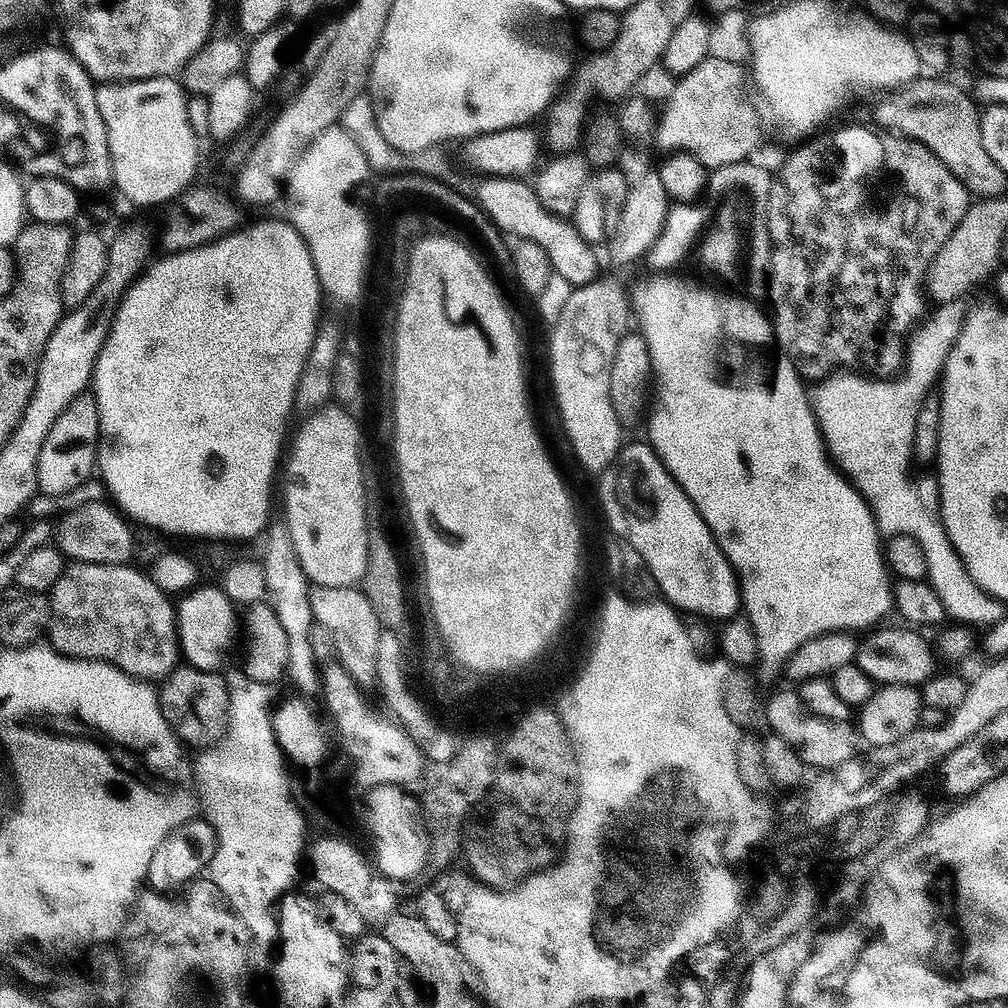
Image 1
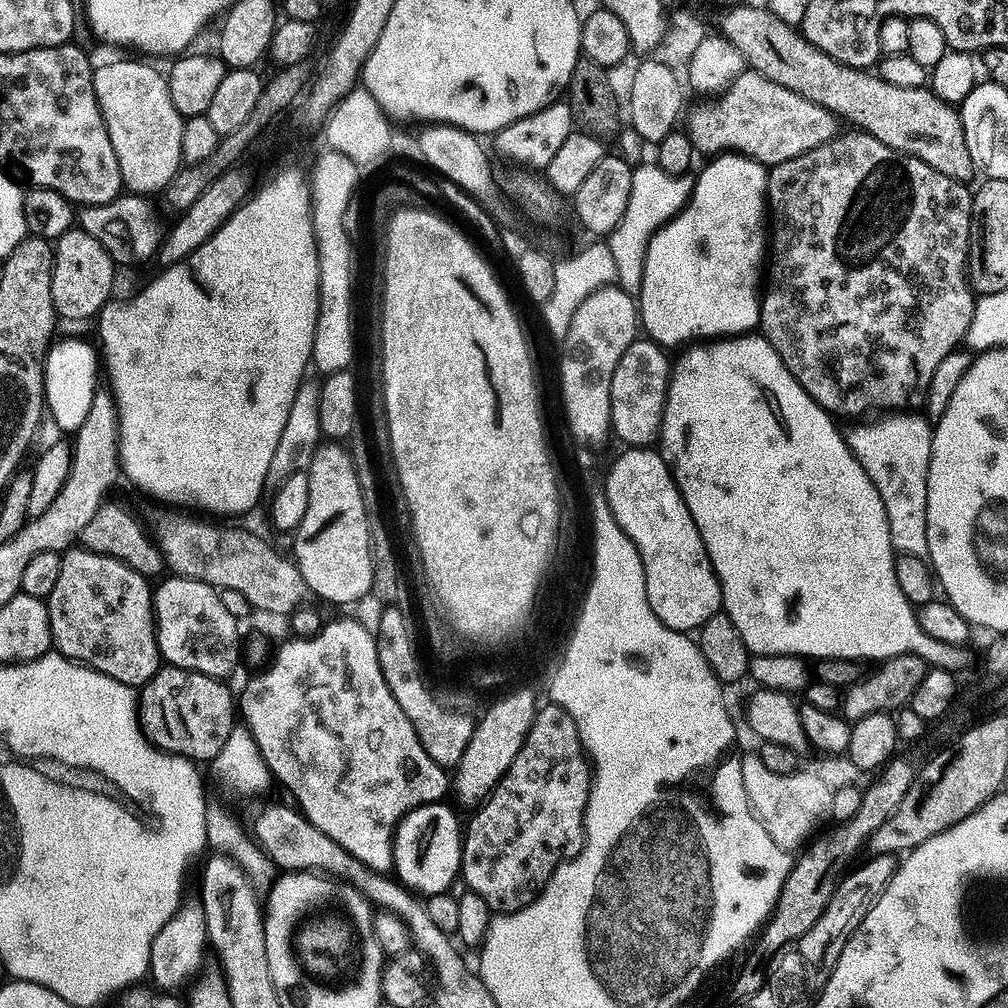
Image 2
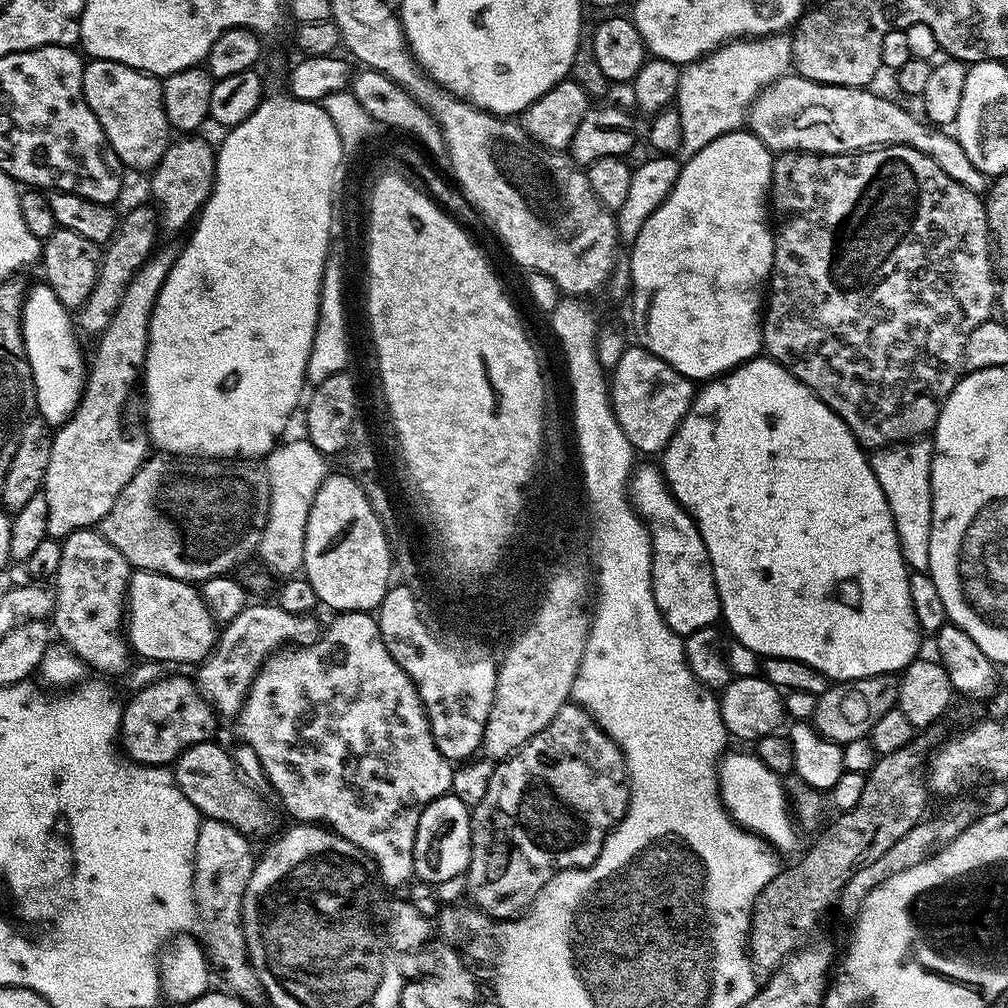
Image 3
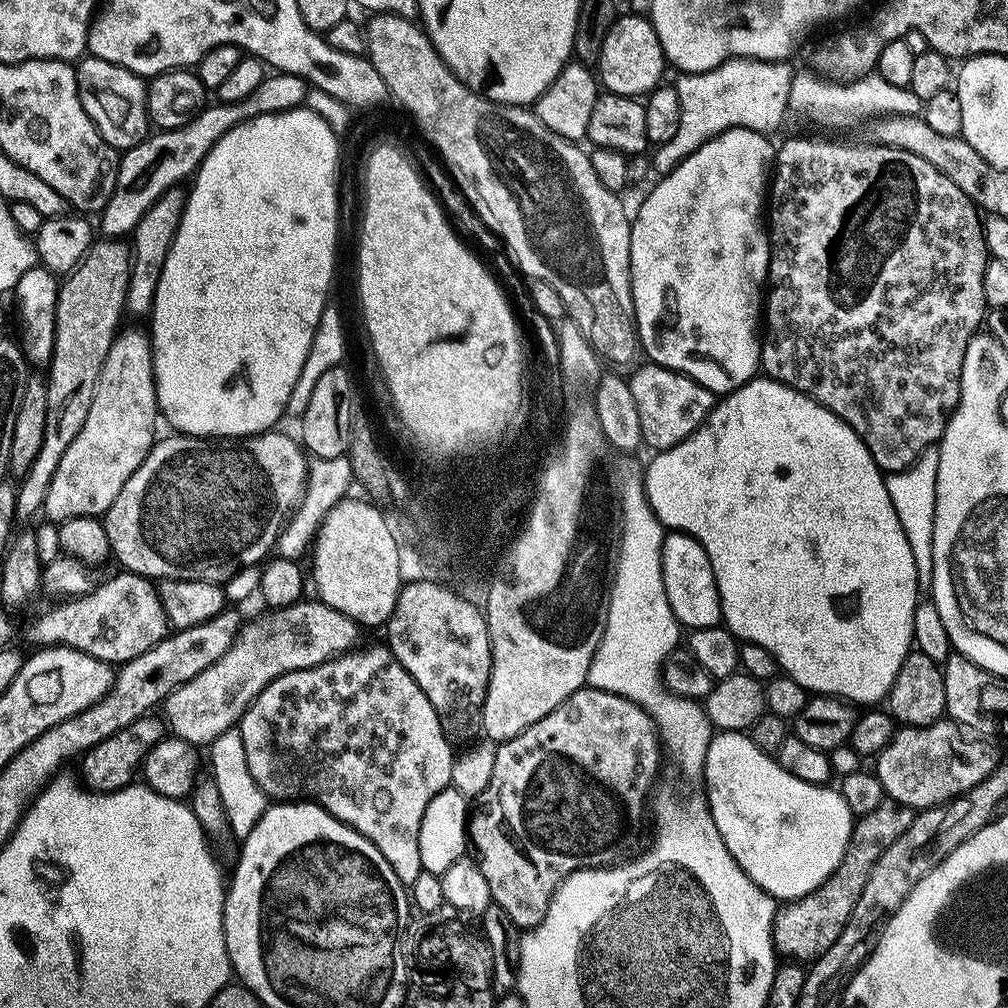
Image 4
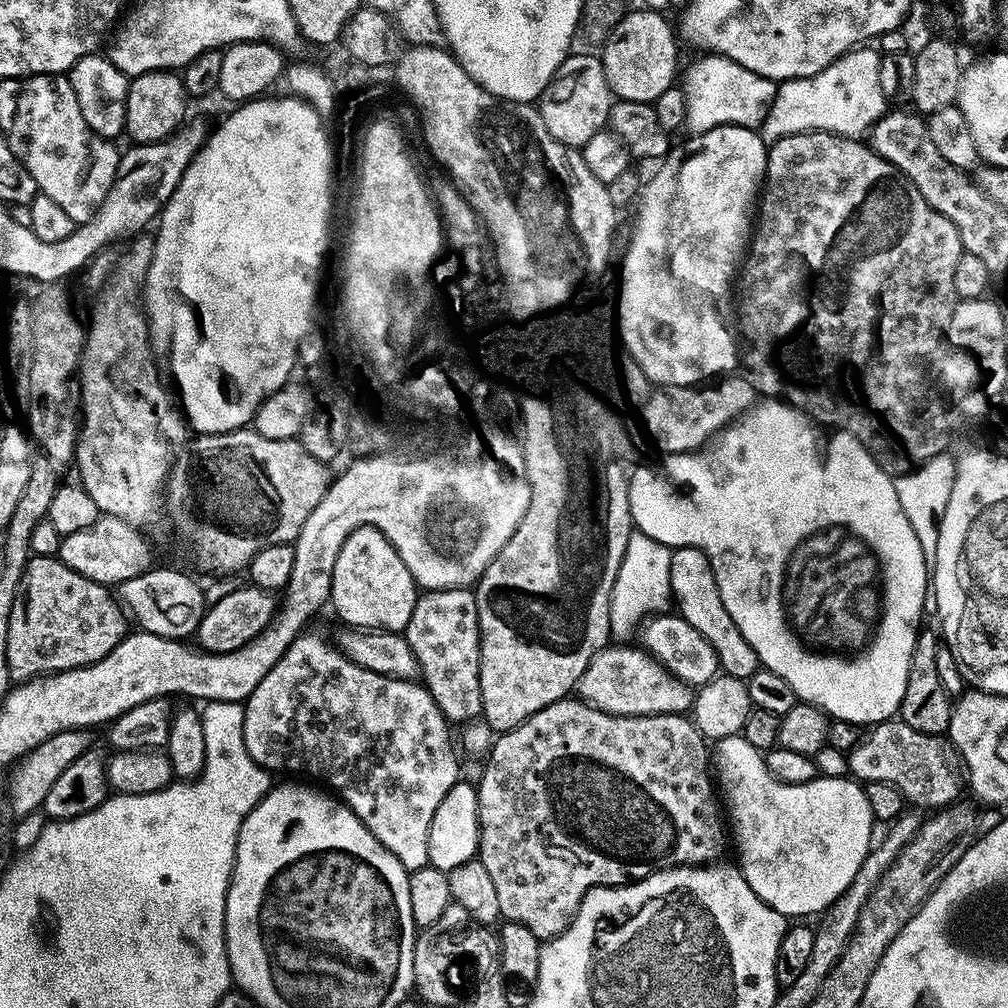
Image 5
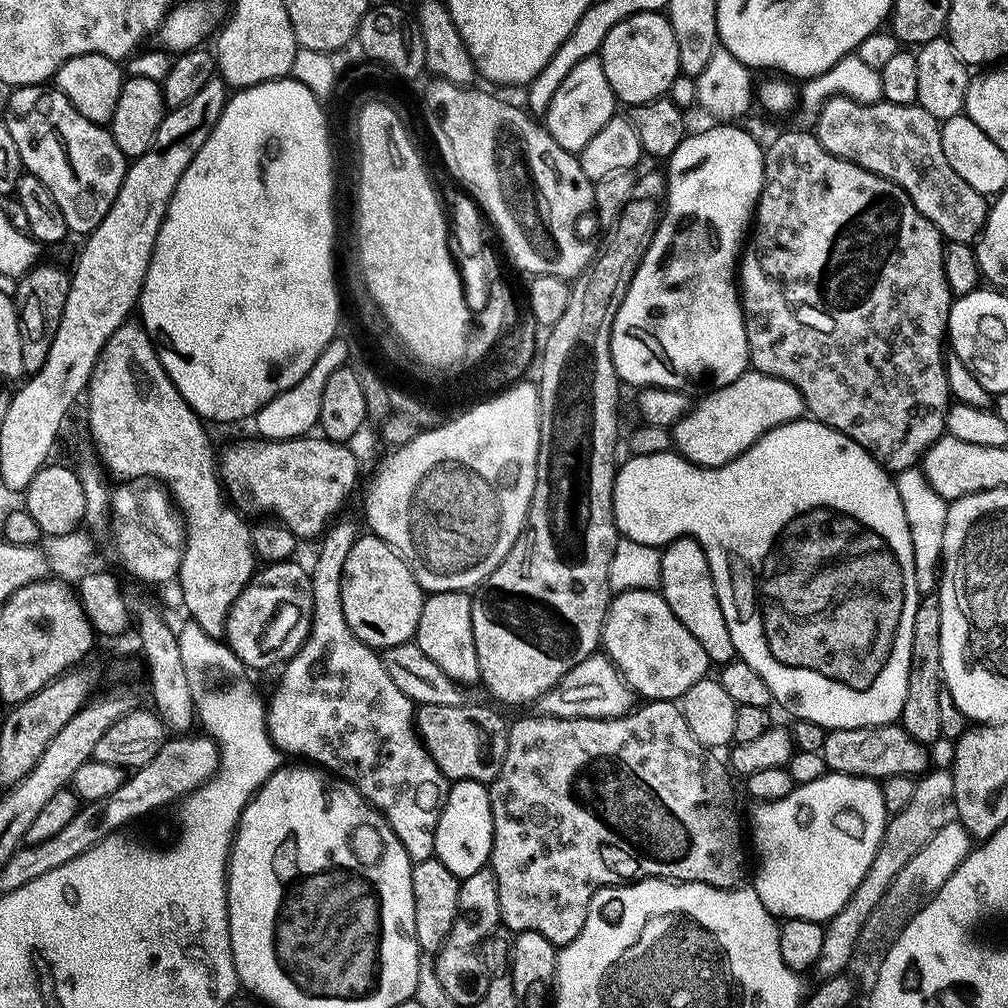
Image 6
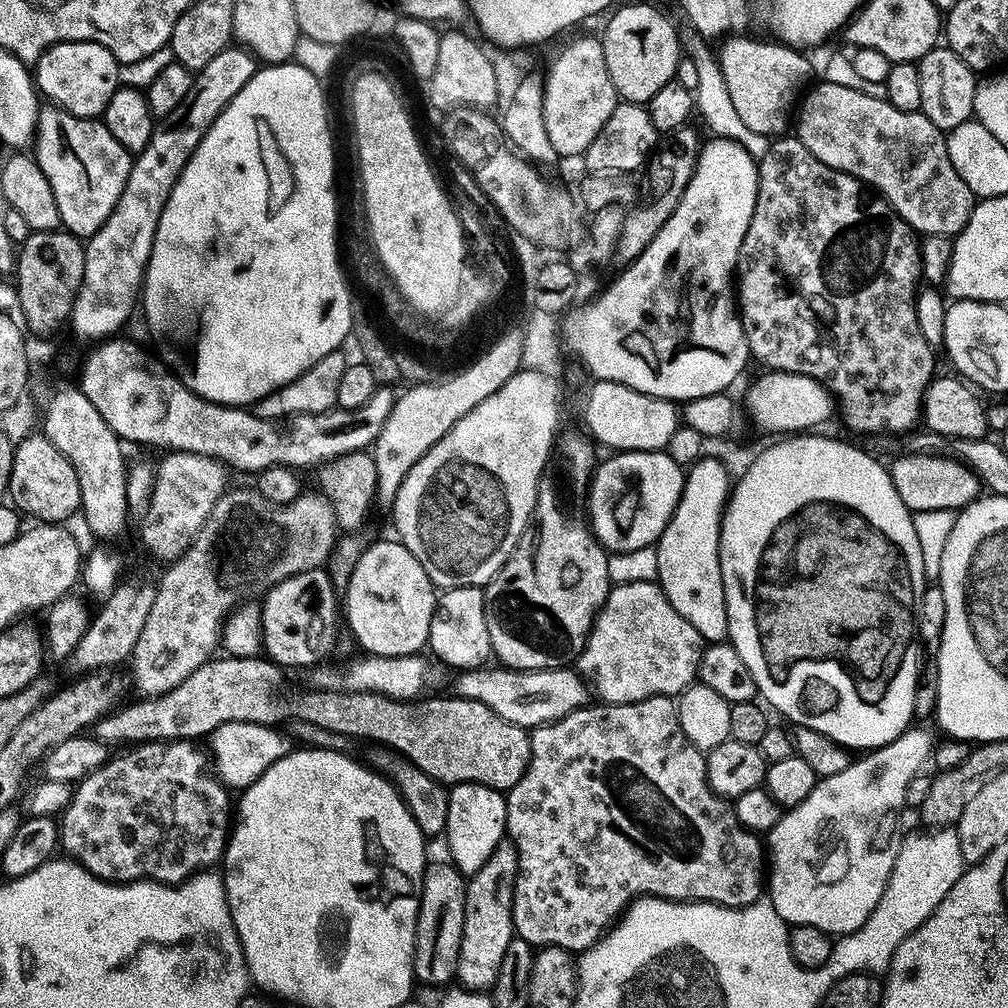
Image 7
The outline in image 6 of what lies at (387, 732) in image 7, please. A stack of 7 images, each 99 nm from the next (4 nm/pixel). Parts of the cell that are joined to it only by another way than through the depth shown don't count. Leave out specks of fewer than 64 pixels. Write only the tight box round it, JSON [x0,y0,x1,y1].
[415,705,510,786]

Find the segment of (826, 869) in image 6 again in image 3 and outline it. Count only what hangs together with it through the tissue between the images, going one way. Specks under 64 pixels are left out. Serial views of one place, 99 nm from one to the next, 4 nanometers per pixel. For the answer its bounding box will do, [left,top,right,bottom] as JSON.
[720,751,796,853]

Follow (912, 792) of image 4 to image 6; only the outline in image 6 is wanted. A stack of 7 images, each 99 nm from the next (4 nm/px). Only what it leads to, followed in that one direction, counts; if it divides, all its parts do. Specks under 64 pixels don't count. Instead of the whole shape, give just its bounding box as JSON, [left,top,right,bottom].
[822,724,930,782]

